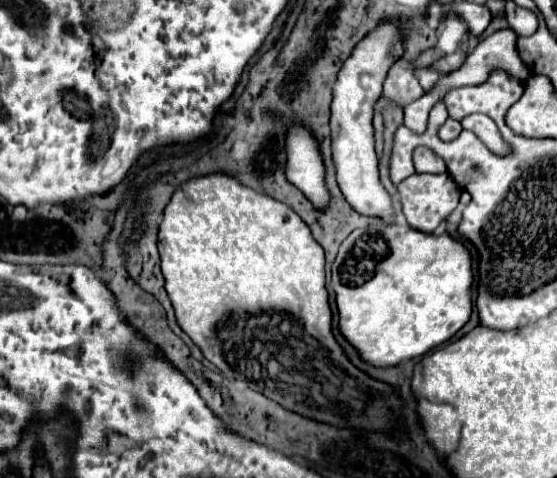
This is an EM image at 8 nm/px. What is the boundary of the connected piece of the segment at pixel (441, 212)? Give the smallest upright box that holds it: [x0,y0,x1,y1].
[399,174,461,232]

